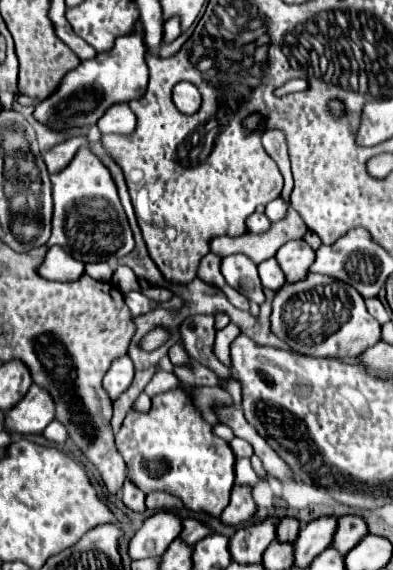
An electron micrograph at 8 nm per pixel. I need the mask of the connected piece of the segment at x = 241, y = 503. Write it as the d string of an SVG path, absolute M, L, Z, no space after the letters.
M235 484L231 490L231 502L221 514L221 522L227 526L239 526L243 522L251 522L257 512L257 504L251 496L249 484Z

